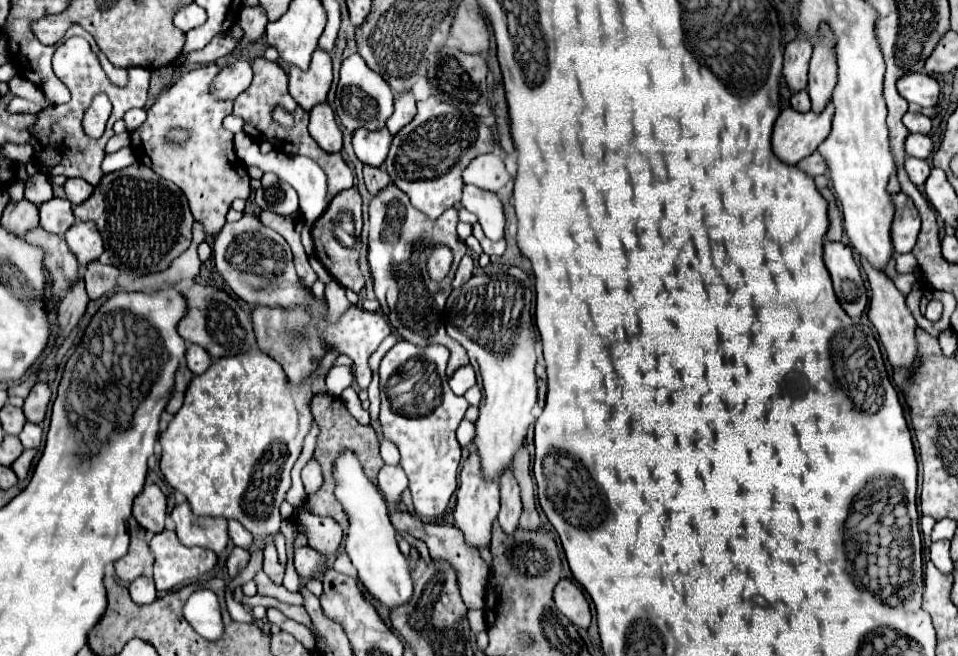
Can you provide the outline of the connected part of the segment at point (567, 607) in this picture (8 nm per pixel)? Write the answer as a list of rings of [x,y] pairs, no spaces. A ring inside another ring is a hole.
[[[560,580],[558,586],[554,588],[554,602],[558,610],[576,626],[588,628],[590,626],[590,606],[588,600],[584,598],[582,590],[570,582],[570,580]]]

